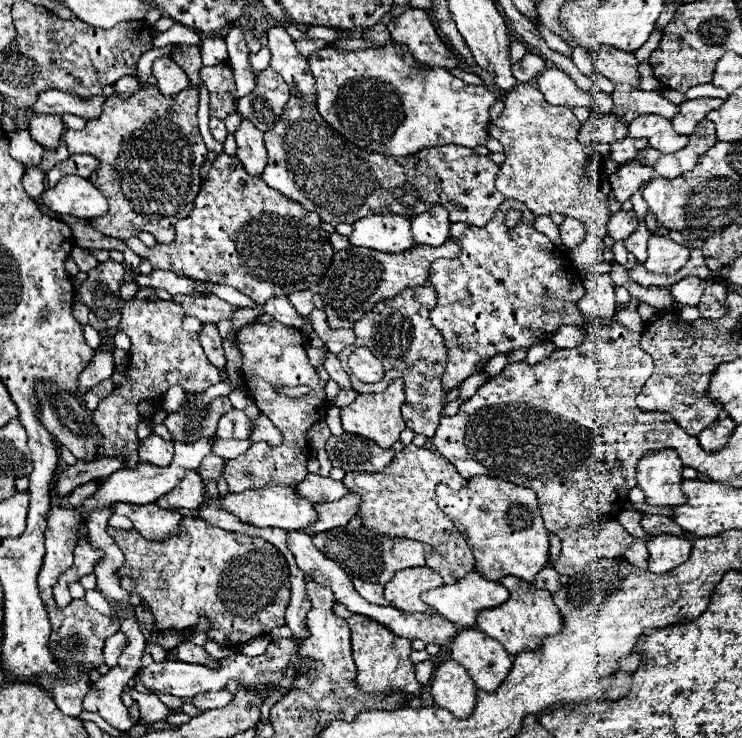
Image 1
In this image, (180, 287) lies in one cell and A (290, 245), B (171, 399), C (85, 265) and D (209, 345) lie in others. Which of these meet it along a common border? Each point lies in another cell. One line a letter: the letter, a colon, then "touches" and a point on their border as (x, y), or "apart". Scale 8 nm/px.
A: touches (177, 275)
B: apart
C: apart
D: apart

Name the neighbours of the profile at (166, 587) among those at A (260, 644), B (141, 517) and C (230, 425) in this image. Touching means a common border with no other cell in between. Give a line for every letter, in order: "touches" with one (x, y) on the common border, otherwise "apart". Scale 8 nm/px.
A: touches (252, 638)
B: touches (157, 540)
C: apart

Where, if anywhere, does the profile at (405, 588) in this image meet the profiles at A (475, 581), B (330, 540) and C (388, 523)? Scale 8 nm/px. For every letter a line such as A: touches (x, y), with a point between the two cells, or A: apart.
A: touches (427, 603)
B: touches (402, 569)
C: touches (436, 571)

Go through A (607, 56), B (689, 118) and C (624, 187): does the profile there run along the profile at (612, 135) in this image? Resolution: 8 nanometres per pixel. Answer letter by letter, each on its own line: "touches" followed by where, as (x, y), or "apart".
A: apart
B: apart
C: apart

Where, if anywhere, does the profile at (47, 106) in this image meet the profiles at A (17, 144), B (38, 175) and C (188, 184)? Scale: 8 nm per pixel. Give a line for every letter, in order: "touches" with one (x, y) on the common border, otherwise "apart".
A: apart
B: apart
C: touches (99, 111)

